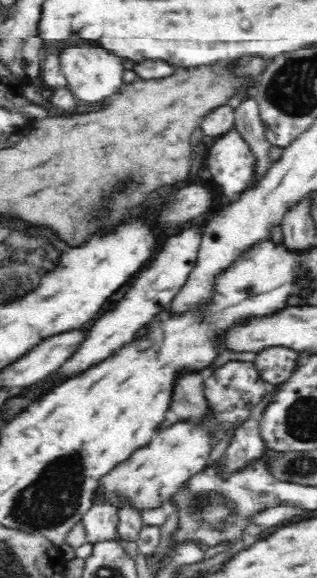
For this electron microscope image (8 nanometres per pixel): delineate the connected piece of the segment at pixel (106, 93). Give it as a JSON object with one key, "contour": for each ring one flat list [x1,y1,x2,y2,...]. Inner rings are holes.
{"contour":[[86,43,71,45,62,53,54,54,60,57,59,68,66,78,68,91,74,96,74,99,86,101,86,103,100,103,118,93,124,85,124,61,116,55,112,55,106,49,92,47]]}

